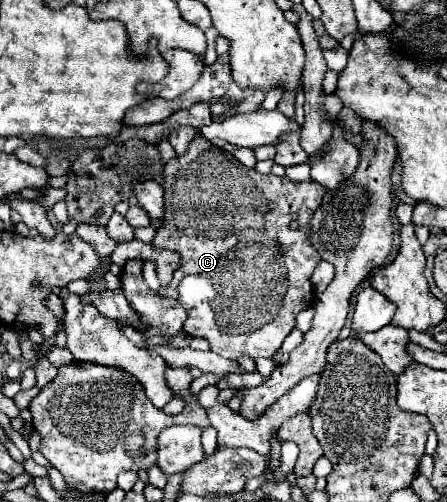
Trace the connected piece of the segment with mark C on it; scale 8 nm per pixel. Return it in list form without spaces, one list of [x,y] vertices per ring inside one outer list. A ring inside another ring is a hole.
[[[201,138],[191,142],[185,156],[165,164],[163,188],[165,214],[151,244],[155,248],[177,252],[181,256],[181,268],[175,270],[173,282],[161,286],[157,294],[181,302],[189,314],[183,332],[207,338],[215,354],[233,360],[239,360],[241,356],[253,360],[259,356],[273,358],[285,336],[293,330],[295,314],[313,304],[311,274],[321,258],[315,248],[311,248],[309,232],[305,232],[305,228],[309,228],[309,216],[321,204],[325,188],[313,180],[293,182],[287,176],[279,178],[249,170],[243,164],[237,164],[237,160],[221,148]]]

